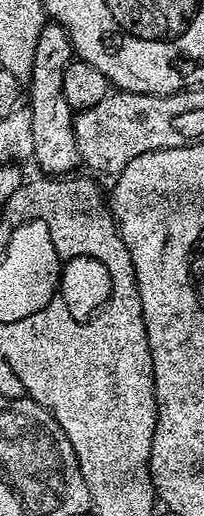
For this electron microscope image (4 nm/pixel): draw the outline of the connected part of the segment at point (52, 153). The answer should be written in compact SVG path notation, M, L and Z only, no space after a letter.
M47 22L43 26L42 34L39 35L39 42L36 43L35 60L32 63L31 74L27 81L27 105L33 112L31 114L32 129L34 135L34 152L32 159L42 168L44 175L49 178L64 178L78 171L77 166L82 163L79 148L76 145L75 130L73 121L75 110L69 104L69 94L65 90L65 82L69 65L73 63L75 53L73 43L62 24Z

